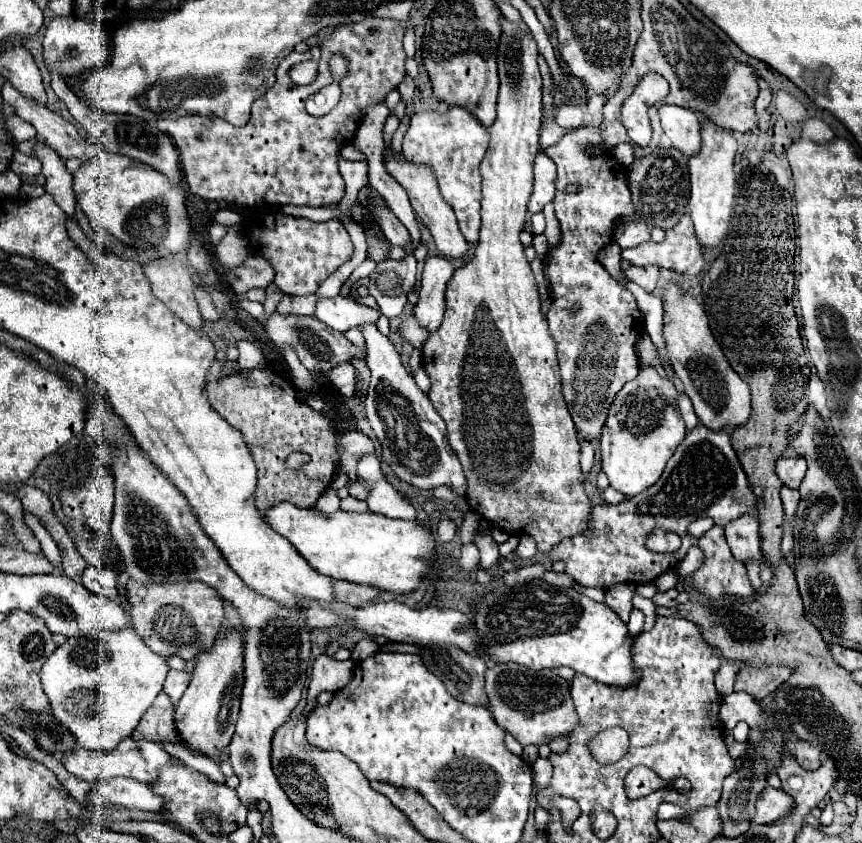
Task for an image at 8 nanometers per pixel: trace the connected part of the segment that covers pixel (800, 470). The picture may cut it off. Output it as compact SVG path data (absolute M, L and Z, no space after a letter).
M791 455L791 457L781 457L775 463L775 473L787 485L789 489L799 489L803 477L807 471L807 461L803 461L801 455Z

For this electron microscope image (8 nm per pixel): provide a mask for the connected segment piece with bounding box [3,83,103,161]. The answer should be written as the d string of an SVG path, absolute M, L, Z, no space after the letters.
M11 83L3 85L3 99L7 103L11 103L15 107L15 113L37 129L37 137L43 139L45 143L49 143L51 147L55 147L55 151L63 159L77 157L81 161L87 161L87 159L103 153L97 145L87 143L87 139L83 139L69 121L55 115L45 105L39 105L31 99L23 97L21 93L17 93L11 87Z

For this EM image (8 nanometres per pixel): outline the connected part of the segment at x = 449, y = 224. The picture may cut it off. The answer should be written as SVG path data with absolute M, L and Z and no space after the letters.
M391 147L387 149L387 155L385 155L385 169L407 191L413 211L429 227L429 231L431 231L431 235L437 243L439 253L445 255L445 257L463 257L467 253L469 245L467 245L465 237L461 235L461 231L457 227L457 217L455 217L453 209L449 207L449 203L439 193L439 185L437 185L437 179L433 175L433 169L429 165L417 165L417 163L407 161L401 153L395 153Z

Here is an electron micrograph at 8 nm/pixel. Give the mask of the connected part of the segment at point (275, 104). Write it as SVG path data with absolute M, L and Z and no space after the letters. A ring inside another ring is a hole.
M363 19L361 23L339 27L321 43L317 77L309 85L291 83L289 69L311 59L312 55L292 51L279 63L275 85L253 103L251 119L245 127L233 127L219 117L201 115L157 121L157 127L167 133L179 149L191 193L201 199L223 199L249 207L287 203L307 207L337 205L345 193L345 183L337 169L337 153L343 145L353 141L365 109L385 101L387 93L405 77L403 35L407 25L409 23L391 19ZM335 53L341 53L349 63L347 75L339 81L341 101L329 113L313 117L305 111L305 101L335 81L329 69L329 59Z

